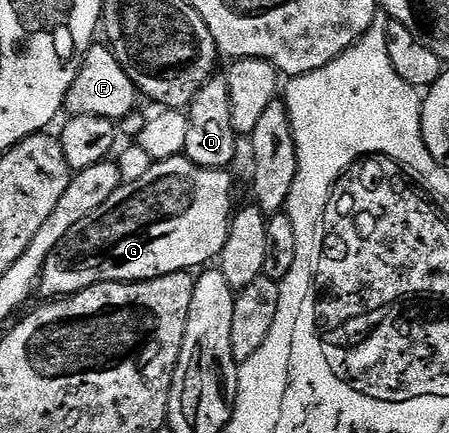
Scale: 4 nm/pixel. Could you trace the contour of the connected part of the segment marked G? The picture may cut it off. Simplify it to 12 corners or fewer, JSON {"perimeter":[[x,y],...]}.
{"perimeter":[[149,164],[66,231],[44,299],[219,258],[231,172]]}

